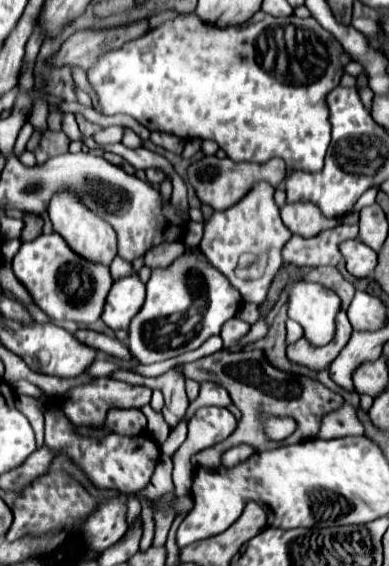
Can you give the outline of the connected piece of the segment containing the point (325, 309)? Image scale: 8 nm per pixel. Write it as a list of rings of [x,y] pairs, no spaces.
[[[297,281],[289,291],[287,291],[287,315],[289,319],[295,319],[303,331],[305,337],[315,345],[325,345],[329,339],[333,339],[335,333],[335,315],[341,309],[341,299],[327,287],[311,281]]]

